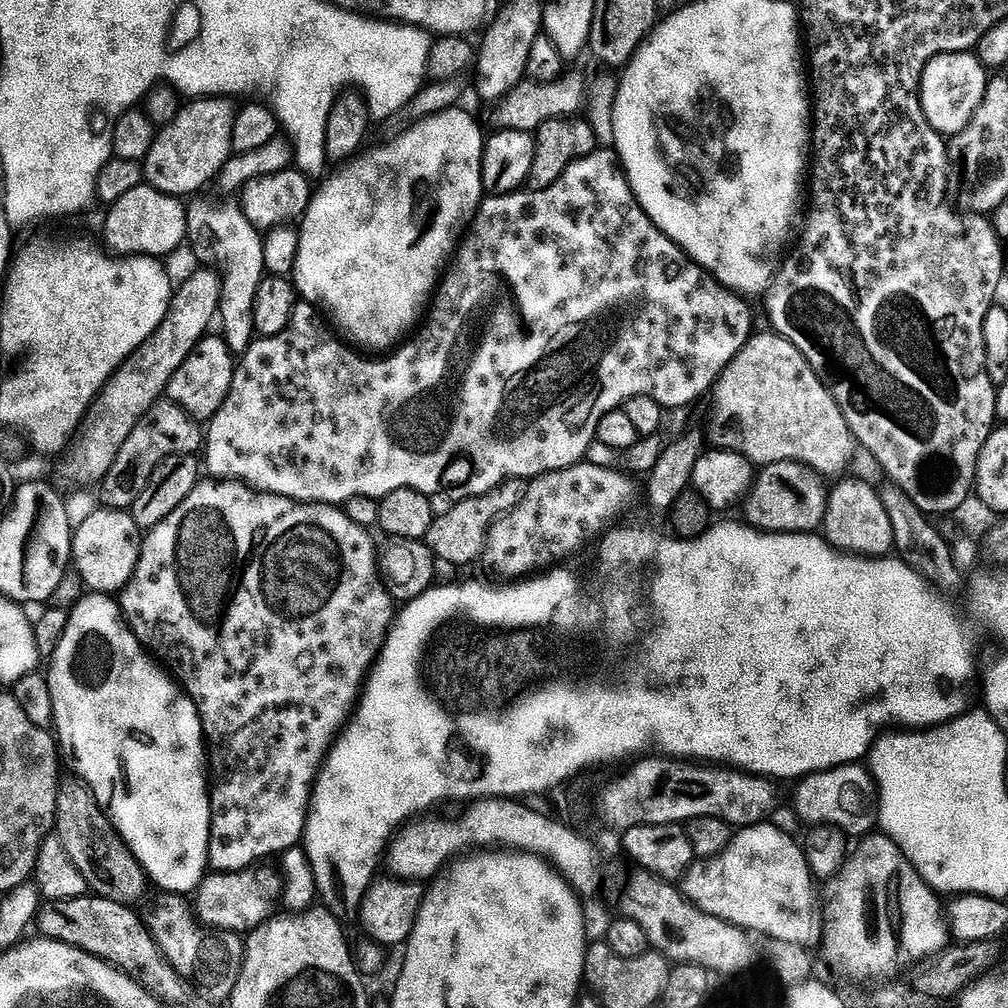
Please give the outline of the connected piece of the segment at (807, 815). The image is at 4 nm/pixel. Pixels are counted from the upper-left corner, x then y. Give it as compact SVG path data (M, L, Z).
M863 763L843 764L825 772L813 772L796 786L796 812L802 819L809 820L809 825L832 825L852 838L863 838L877 827L878 789L871 771Z

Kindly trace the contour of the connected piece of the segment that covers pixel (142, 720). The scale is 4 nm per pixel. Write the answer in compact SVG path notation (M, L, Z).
M84 594L73 607L69 615L69 624L61 634L56 652L50 656L52 669L46 672L50 694L53 696L54 728L58 733L58 740L65 748L72 748L72 756L76 759L79 775L94 793L97 801L105 800L106 811L116 826L121 838L128 843L128 848L136 855L144 871L148 873L149 881L160 888L165 888L168 894L195 893L201 880L210 868L210 849L212 846L212 798L210 795L210 780L206 775L206 737L204 723L200 721L200 712L196 703L183 687L149 653L143 644L128 627L128 622L121 612L119 603L108 594Z

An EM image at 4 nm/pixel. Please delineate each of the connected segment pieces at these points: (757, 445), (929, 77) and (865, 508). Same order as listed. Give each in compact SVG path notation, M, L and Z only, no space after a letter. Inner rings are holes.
M772 330L766 332L757 331L755 334L749 336L748 340L742 346L742 350L737 354L731 362L724 368L720 379L716 382L720 385L720 404L728 404L728 416L740 416L740 420L736 420L736 428L740 428L740 446L736 450L741 456L745 456L751 460L753 465L763 466L766 464L777 464L778 462L786 462L793 460L799 464L805 464L808 468L813 468L814 471L819 472L821 477L829 478L828 476L836 476L840 478L845 475L844 472L848 468L848 463L852 460L852 455L858 449L858 440L854 435L854 429L848 422L845 409L842 407L839 400L830 391L826 385L820 381L820 376L814 365L789 341L786 337L777 334Z
M969 52L942 53L925 66L920 82L920 100L930 126L945 138L970 126L988 89L990 72L979 55Z
M841 479L837 483L841 484L828 493L828 509L824 515L822 535L838 552L869 558L887 557L896 540L896 528L892 525L892 516L887 506L866 481L848 479Z

